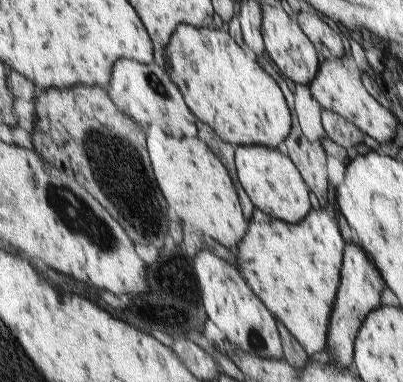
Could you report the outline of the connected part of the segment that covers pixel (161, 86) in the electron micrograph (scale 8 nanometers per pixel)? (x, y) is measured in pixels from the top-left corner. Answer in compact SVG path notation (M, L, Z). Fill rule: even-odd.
M130 59L118 60L113 66L112 80L108 83L106 92L120 112L133 118L144 128L157 124L176 138L196 137L195 114L184 104L182 93L170 80L167 70L155 62L147 65Z

